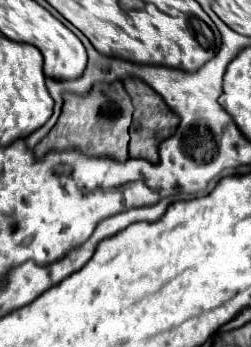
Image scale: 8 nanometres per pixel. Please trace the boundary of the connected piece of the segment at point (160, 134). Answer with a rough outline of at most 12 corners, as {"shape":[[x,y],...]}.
{"shape":[[137,78],[125,80],[133,100],[129,156],[159,162],[159,144],[179,116]]}

